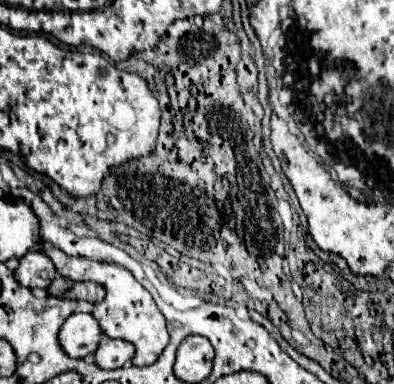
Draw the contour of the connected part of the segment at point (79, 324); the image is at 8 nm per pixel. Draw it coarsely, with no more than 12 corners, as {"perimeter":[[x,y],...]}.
{"perimeter":[[73,313],[59,329],[59,345],[83,359],[99,345],[91,313]]}

